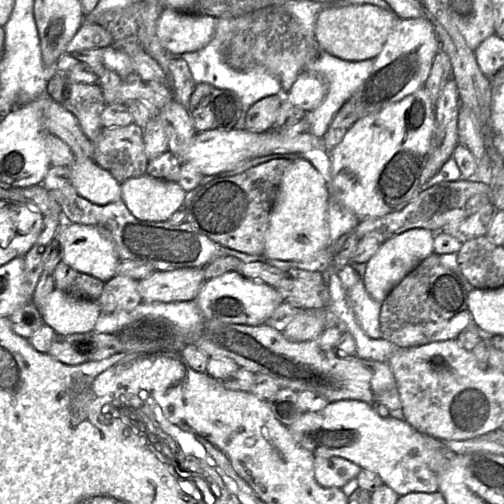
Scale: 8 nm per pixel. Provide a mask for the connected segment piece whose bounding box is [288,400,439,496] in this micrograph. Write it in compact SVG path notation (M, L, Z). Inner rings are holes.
M357 400L329 402L320 411L304 412L288 429L315 457L341 457L377 474L399 496L439 490L438 475L429 465L424 435L405 420L381 417L373 405Z

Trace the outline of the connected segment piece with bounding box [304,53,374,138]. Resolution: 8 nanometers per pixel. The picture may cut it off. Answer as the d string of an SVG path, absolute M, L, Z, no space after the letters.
M324 53L306 66L306 70L310 74L320 76L326 83L326 94L322 102L313 110L306 112L304 116L309 124L308 132L316 137L323 138L335 114L368 78L373 64L374 59L348 61Z

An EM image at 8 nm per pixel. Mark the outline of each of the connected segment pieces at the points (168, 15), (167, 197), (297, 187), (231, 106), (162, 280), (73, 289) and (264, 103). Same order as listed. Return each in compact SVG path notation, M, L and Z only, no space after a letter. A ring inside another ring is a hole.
M168 7L157 20L156 35L160 44L172 54L193 52L212 39L217 18L180 12Z
M150 175L130 178L121 183L121 200L139 220L162 222L182 208L186 191L178 182Z
M305 159L293 160L292 163L286 168L279 183L279 186L277 188L275 201L270 213L269 225L265 233L265 245L263 256L270 259L281 261L313 261L319 253L325 252L331 243L329 237L329 226L327 222L328 206L329 206L329 190L326 186L326 182L322 175L315 169L315 167L309 161Z
M207 83L195 85L190 97L189 114L197 132L234 129L243 105L232 91Z
M203 268L155 271L138 281L142 302L183 302L195 300L205 283Z
M60 261L53 272L56 289L77 298L98 301L105 283L92 275L74 270Z
M280 95L267 96L252 104L246 112L245 129L254 133L273 129L281 104Z

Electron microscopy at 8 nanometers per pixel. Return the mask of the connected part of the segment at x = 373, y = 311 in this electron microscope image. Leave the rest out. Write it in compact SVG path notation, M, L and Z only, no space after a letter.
M363 279L348 290L352 308L362 330L373 339L380 339L380 312L382 303L371 298L364 286Z

